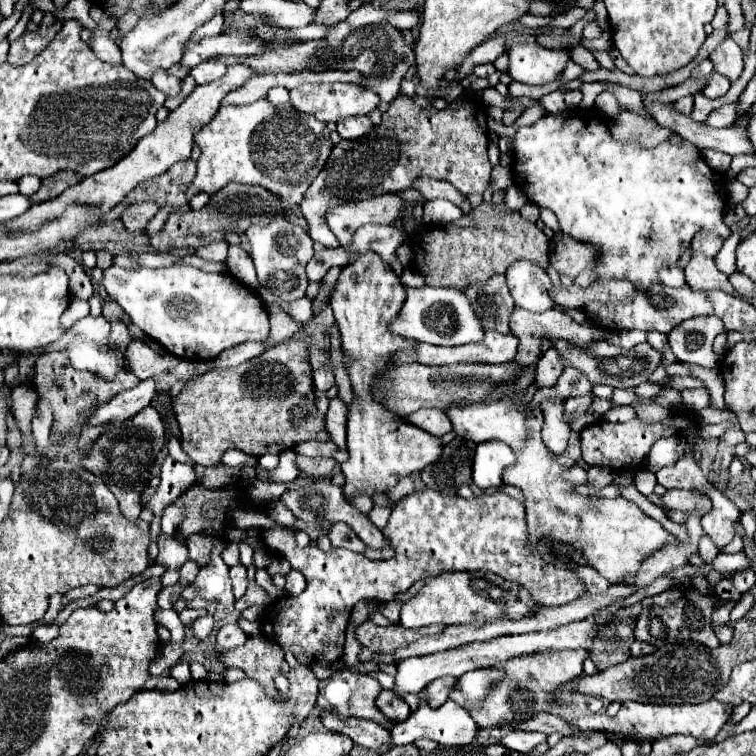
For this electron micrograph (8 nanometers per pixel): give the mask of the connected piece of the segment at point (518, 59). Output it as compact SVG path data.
M512 42L506 50L510 52L508 74L512 80L534 86L544 86L560 78L570 60L566 50L548 50L538 44Z

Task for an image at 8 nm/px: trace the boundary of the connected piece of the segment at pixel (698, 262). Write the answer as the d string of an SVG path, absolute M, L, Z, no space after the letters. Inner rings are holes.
M694 254L684 270L686 270L686 284L692 290L724 290L736 296L736 290L728 282L728 276L716 268L712 258L706 258L704 254Z

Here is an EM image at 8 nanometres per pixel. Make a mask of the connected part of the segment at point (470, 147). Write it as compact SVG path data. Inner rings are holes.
M400 94L392 102L390 110L384 112L382 124L368 136L342 140L334 146L322 174L304 194L300 208L308 222L310 238L328 248L338 248L338 240L326 224L326 212L334 204L352 202L354 196L370 198L386 192L402 192L412 188L414 180L422 176L448 180L464 194L482 194L490 182L492 170L486 152L486 128L486 114L474 102L462 104L458 112L450 112L450 108L446 108L432 114L416 106L410 96ZM478 114L482 114L482 126Z

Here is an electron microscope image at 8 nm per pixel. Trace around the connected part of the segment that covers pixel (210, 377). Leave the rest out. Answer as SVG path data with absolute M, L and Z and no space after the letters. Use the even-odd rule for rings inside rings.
M296 338L272 346L240 366L212 368L188 380L174 400L174 414L182 430L180 446L200 466L220 464L228 448L260 456L280 454L306 440L328 440L324 418L318 420L314 406L308 344Z

